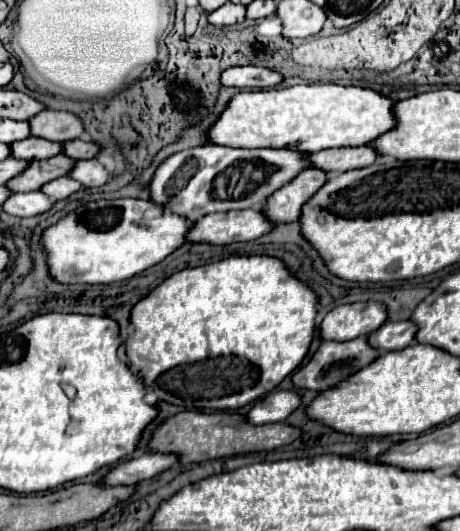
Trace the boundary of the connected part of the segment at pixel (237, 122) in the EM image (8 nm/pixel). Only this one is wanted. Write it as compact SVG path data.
M295 85L287 89L241 91L205 131L207 143L243 149L295 149L303 153L367 145L395 127L393 101L361 87Z

